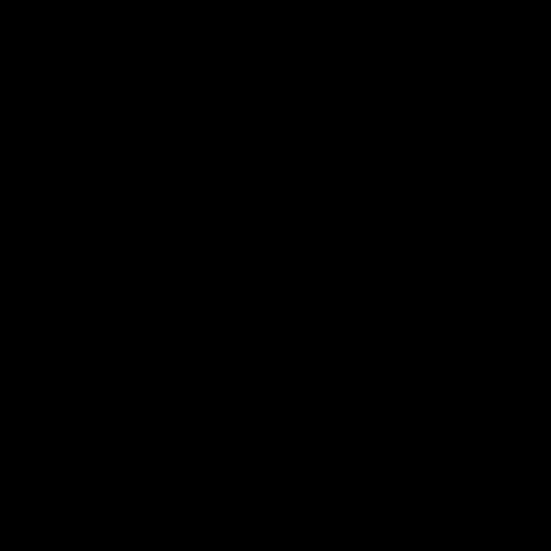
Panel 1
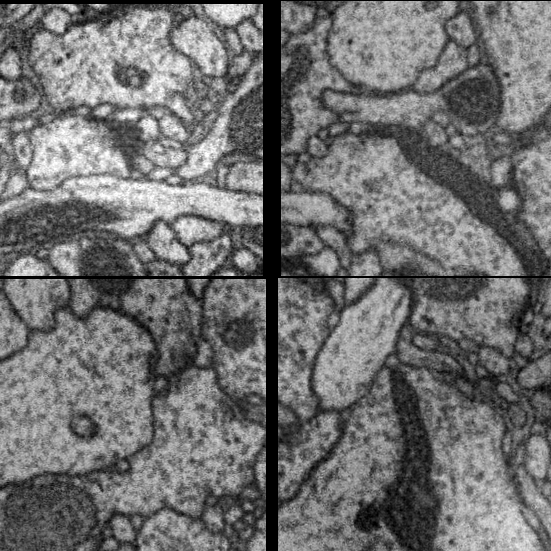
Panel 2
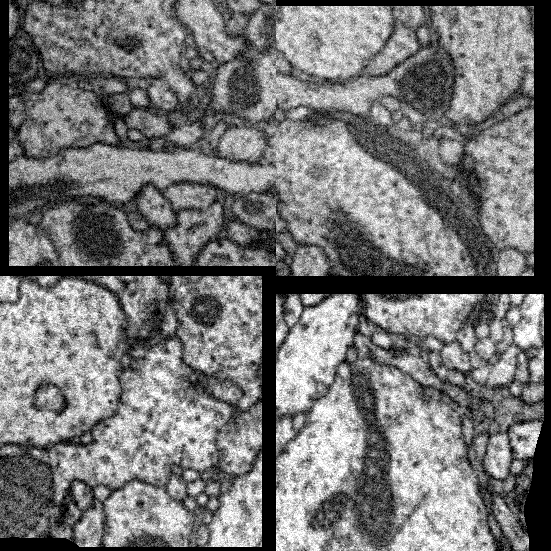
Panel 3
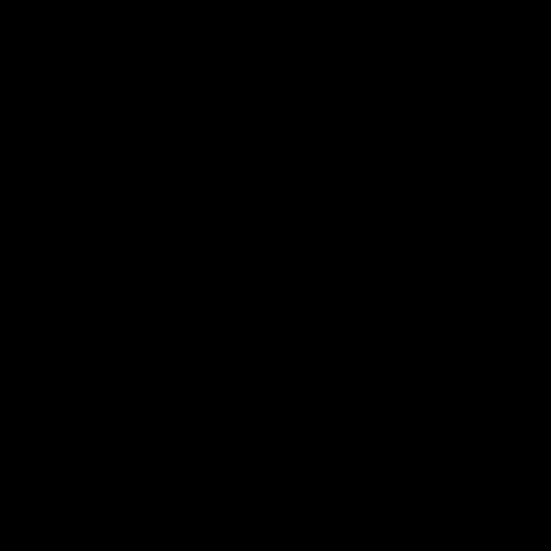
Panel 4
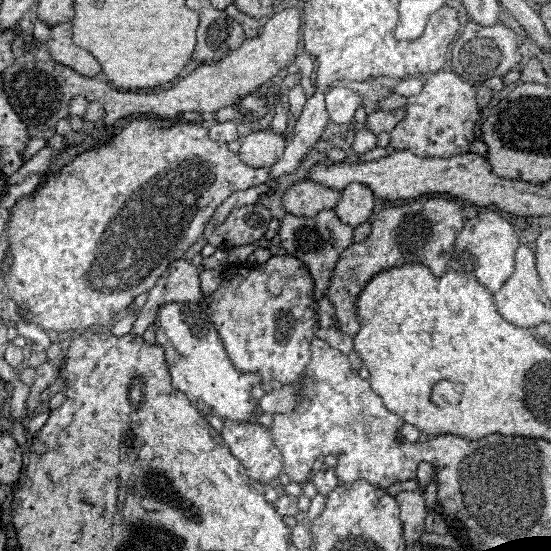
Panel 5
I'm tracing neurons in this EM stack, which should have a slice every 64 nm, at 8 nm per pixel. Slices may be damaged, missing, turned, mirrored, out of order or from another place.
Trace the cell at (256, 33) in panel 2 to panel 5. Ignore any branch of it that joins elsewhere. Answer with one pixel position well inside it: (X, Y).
(248, 1)

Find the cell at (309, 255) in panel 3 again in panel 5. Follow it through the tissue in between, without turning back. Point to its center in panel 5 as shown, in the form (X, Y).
(179, 284)

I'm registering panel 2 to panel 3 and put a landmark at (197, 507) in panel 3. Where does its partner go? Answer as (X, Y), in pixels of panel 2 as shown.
(232, 533)

